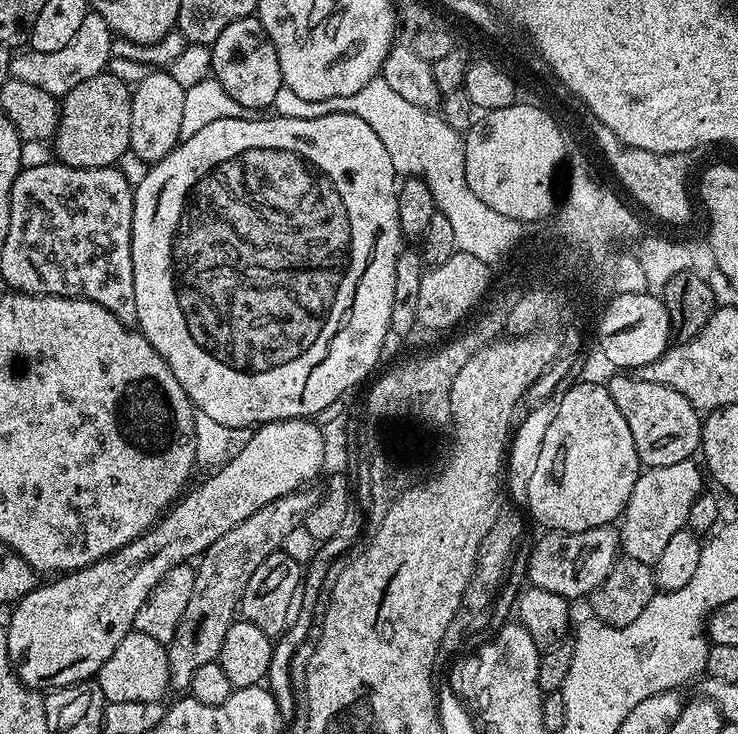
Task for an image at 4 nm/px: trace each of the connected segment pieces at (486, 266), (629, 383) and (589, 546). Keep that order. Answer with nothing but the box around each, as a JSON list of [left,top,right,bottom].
[[418,250,492,329],[606,374,701,468],[526,524,622,602]]

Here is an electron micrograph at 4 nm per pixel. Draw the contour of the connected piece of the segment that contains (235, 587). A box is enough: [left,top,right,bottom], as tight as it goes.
[167,496,306,690]

